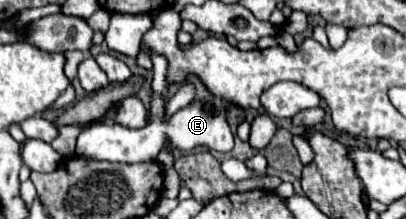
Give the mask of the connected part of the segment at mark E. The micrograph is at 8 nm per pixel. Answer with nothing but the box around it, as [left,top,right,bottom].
[77,54,233,162]

